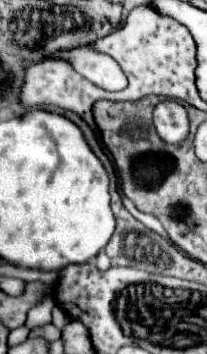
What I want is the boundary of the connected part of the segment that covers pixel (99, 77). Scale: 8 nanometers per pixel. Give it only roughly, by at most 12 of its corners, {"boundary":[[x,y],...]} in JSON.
{"boundary":[[93,43],[53,51],[47,59],[71,63],[77,73],[105,91],[121,91],[127,79],[119,63]]}

